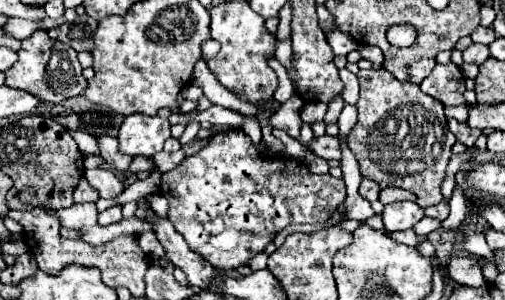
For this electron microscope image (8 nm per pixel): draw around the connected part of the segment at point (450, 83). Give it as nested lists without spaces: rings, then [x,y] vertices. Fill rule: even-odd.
[[[436,64],[436,68],[430,72],[430,76],[420,84],[422,92],[436,98],[444,106],[460,106],[466,104],[464,100],[464,76],[456,64]]]

